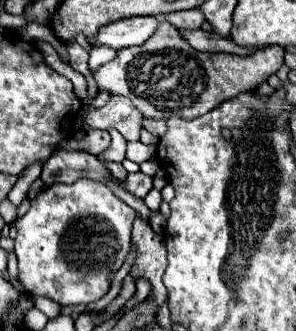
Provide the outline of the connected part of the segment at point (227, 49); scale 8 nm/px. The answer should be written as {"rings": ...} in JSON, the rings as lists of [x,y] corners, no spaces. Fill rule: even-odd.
{"rings":[[[180,29],[180,35],[190,43],[190,47],[194,47],[196,51],[208,51],[208,53],[234,53],[234,55],[248,55],[256,49],[246,49],[246,47],[238,47],[232,39],[224,39],[218,37],[216,33],[206,33],[202,29]]]}

